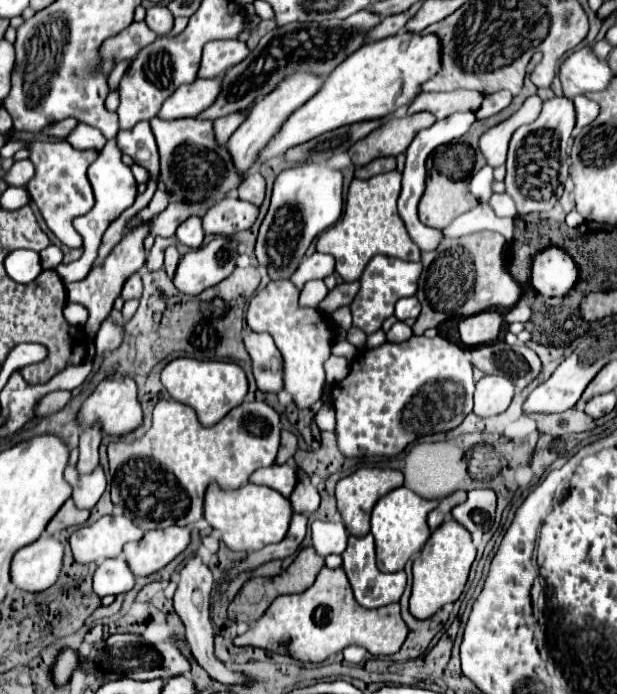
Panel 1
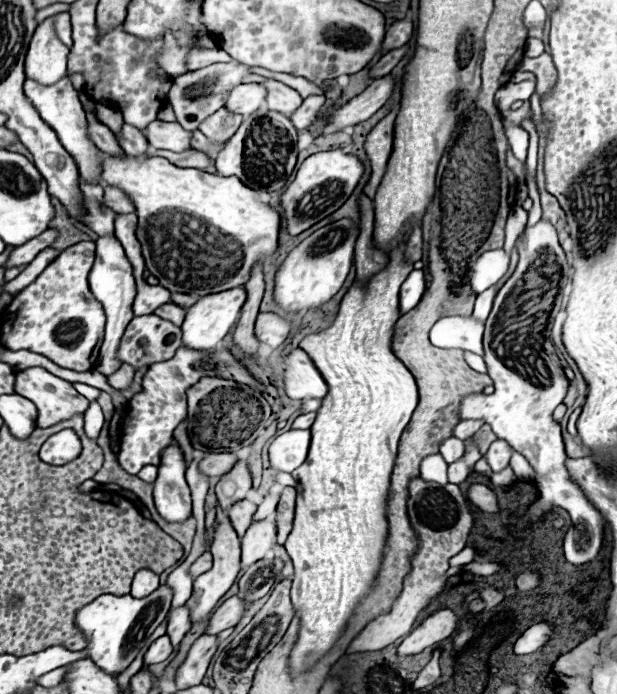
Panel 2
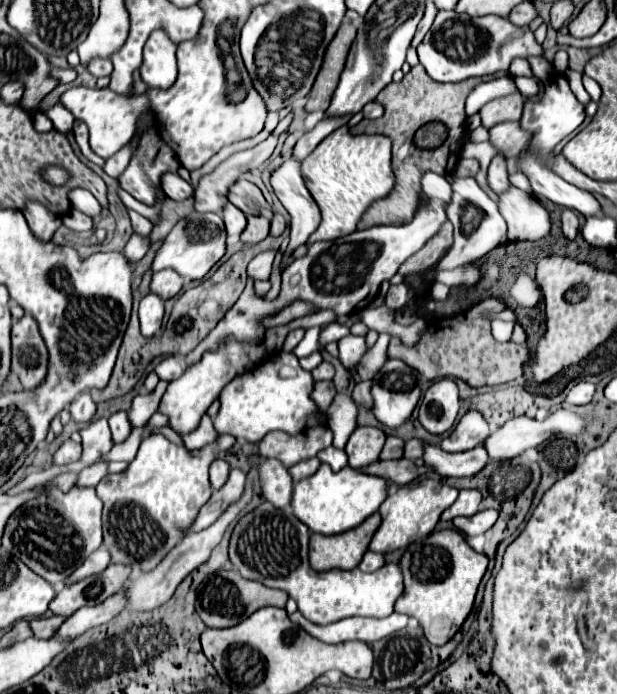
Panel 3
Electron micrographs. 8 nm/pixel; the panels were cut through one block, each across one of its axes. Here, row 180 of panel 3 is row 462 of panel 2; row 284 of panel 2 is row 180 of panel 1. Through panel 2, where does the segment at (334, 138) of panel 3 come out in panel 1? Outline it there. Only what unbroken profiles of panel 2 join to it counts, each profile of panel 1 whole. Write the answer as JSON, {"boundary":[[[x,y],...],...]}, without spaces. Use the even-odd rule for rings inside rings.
{"boundary":[[[396,170],[378,174],[370,180],[354,178],[350,182],[340,220],[320,234],[316,248],[336,258],[336,272],[342,276],[344,282],[358,280],[364,266],[376,254],[396,256],[396,258],[414,260],[414,262],[420,260],[420,250],[412,246],[412,240],[408,238],[408,232],[404,230],[404,222],[400,222],[400,216],[396,210],[396,200],[400,194],[400,180],[402,180],[402,174]]]}

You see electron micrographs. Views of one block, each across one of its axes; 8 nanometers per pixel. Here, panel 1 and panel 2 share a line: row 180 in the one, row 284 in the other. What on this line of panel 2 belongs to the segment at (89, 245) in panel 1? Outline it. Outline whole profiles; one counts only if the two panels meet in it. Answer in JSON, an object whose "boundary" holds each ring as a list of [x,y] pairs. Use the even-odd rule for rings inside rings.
{"boundary":[[[110,234],[110,236],[100,236],[96,240],[96,262],[90,270],[88,282],[90,282],[90,290],[94,292],[96,300],[100,300],[104,304],[104,310],[106,310],[106,316],[108,316],[106,336],[104,336],[104,344],[100,348],[96,370],[104,376],[110,376],[120,368],[120,360],[116,360],[116,348],[120,344],[120,336],[124,334],[124,328],[134,318],[132,302],[134,302],[134,296],[136,296],[136,282],[134,282],[134,274],[132,274],[132,264],[126,258],[126,254],[122,250],[122,244],[116,240],[116,236]]]}

